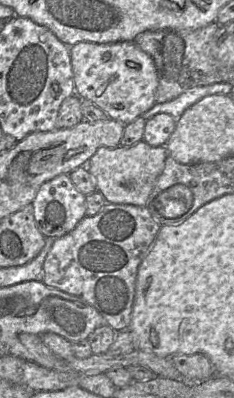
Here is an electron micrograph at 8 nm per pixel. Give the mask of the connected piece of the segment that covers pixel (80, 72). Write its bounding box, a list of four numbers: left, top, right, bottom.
[69,42,158,125]

